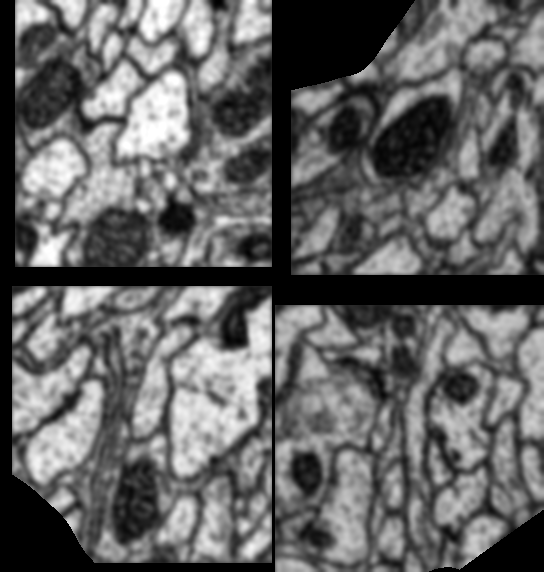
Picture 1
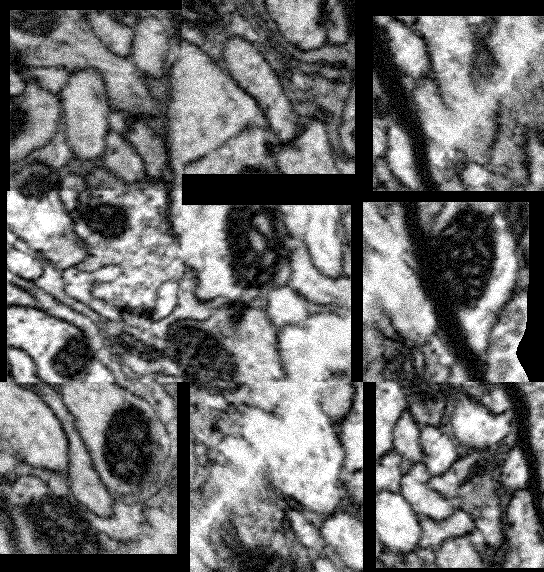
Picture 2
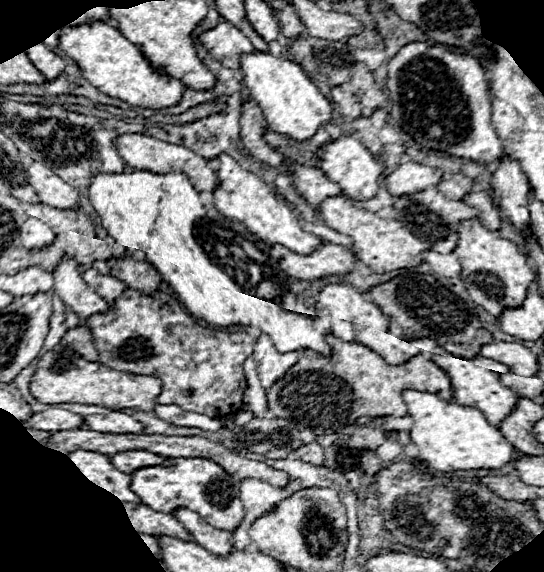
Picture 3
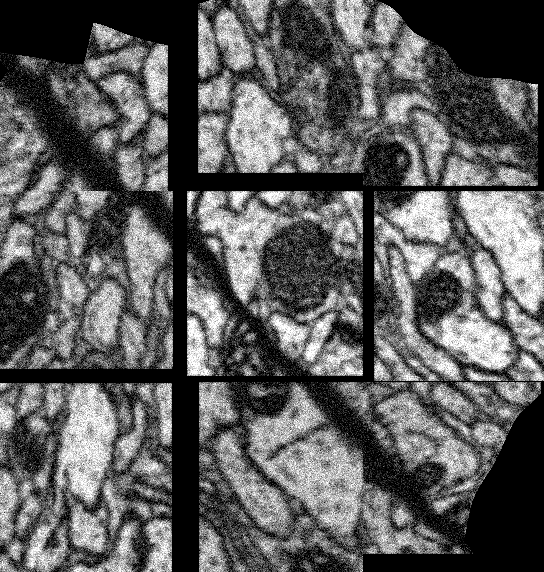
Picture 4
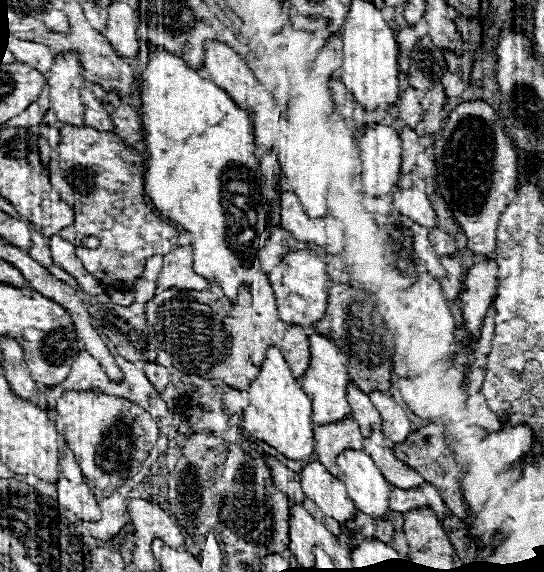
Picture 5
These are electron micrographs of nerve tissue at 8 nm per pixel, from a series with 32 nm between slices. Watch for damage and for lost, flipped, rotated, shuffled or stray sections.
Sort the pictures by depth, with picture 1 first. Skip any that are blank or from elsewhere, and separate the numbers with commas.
1, 3, 5, 4, 2

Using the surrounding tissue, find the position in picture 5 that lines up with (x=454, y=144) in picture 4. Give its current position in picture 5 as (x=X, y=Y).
(x=51, y=488)

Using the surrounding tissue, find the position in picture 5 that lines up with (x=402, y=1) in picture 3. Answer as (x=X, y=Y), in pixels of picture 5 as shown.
(x=506, y=63)

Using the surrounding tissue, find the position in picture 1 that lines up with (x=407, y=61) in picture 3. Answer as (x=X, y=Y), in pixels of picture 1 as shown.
(x=375, y=165)

